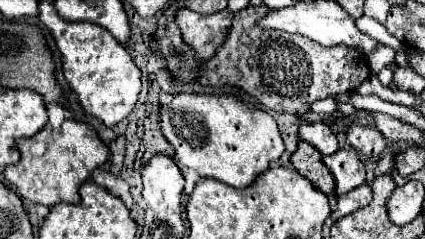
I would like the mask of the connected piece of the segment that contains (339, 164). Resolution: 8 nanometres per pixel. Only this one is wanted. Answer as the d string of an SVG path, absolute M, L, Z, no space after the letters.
M353 148L337 150L335 154L325 156L323 162L335 178L335 194L337 196L341 196L365 182L365 166L361 164L361 160Z

